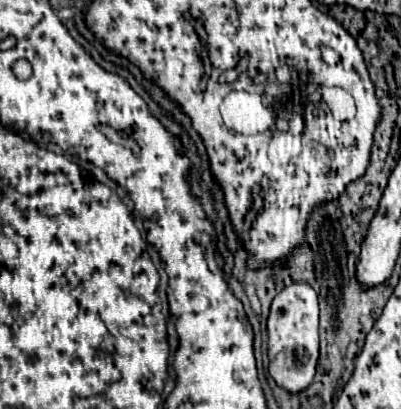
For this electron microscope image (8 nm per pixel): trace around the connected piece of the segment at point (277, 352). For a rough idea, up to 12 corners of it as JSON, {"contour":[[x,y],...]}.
{"contour":[[301,281],[271,305],[269,373],[291,393],[319,359],[319,303]]}

